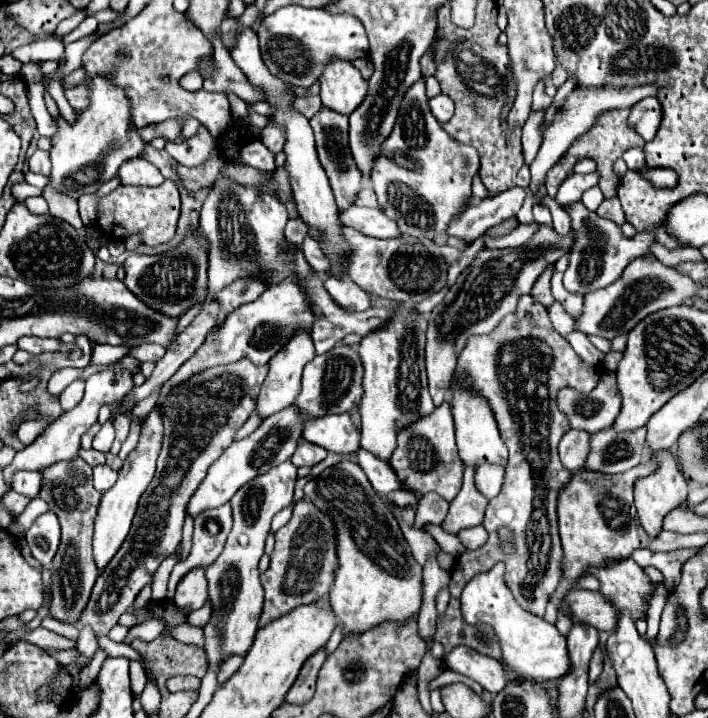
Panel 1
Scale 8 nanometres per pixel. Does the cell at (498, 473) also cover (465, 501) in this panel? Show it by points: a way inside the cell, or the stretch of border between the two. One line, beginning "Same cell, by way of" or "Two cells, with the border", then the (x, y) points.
Two cells, with the border (478, 466), (478, 469), (476, 470), (476, 486), (477, 489), (479, 489), (479, 491), (489, 500)

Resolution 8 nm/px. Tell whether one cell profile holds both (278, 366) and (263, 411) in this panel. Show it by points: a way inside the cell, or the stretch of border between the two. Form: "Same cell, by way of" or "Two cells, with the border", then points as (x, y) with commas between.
Same cell, by way of (265, 409)

